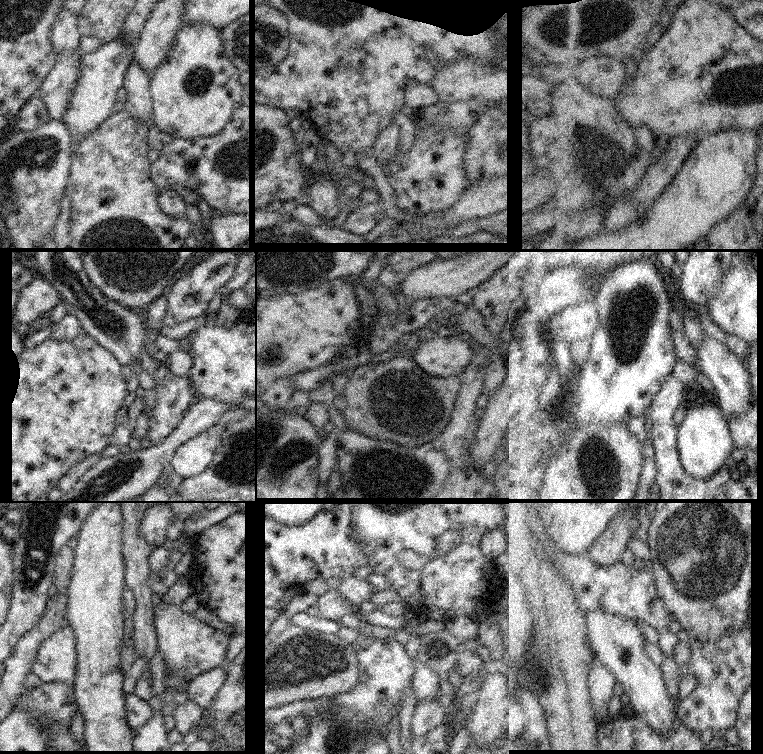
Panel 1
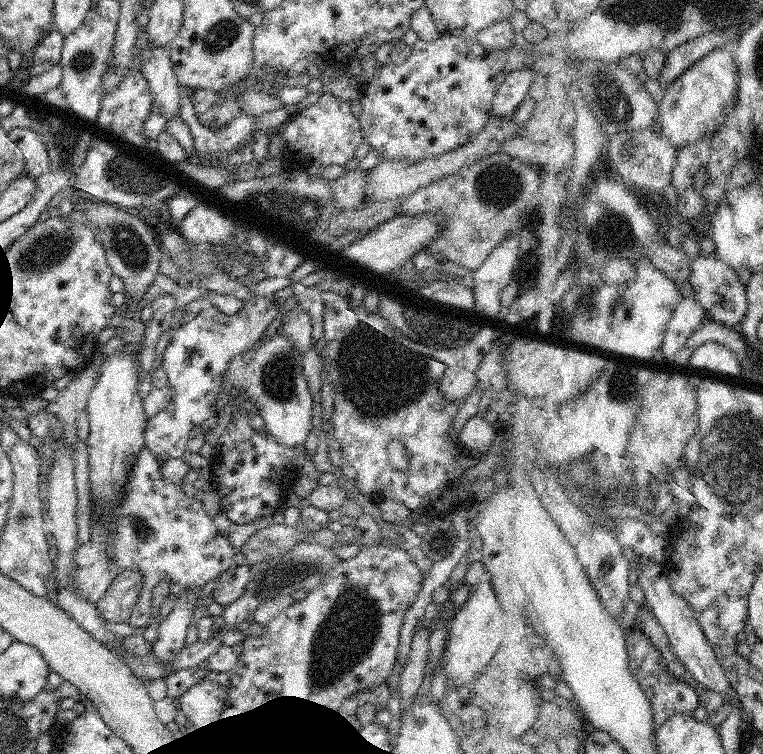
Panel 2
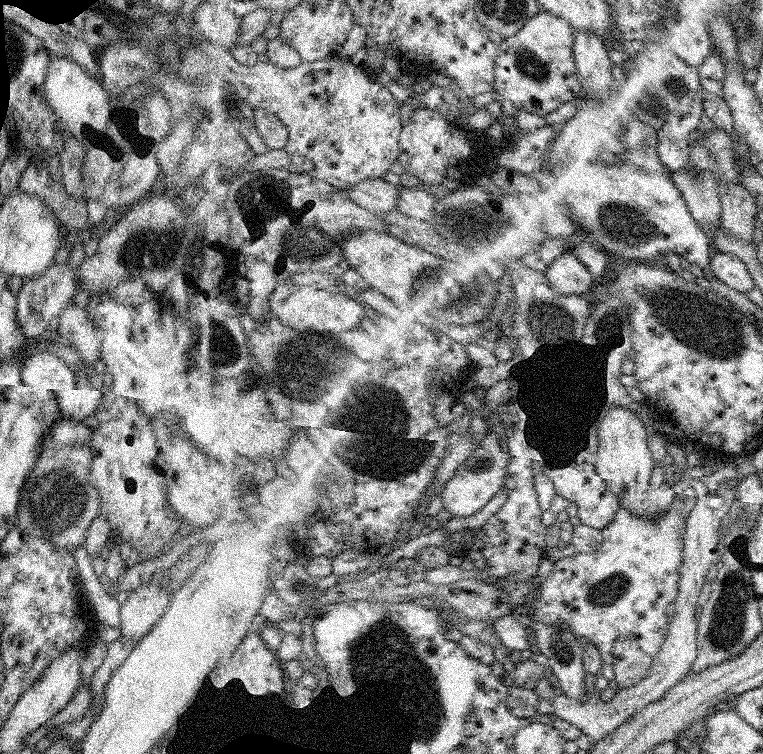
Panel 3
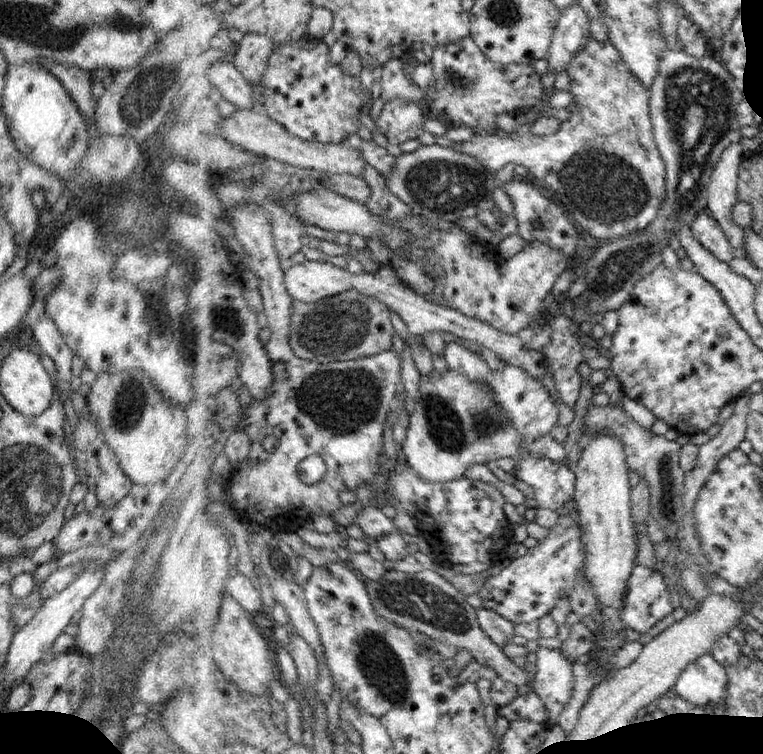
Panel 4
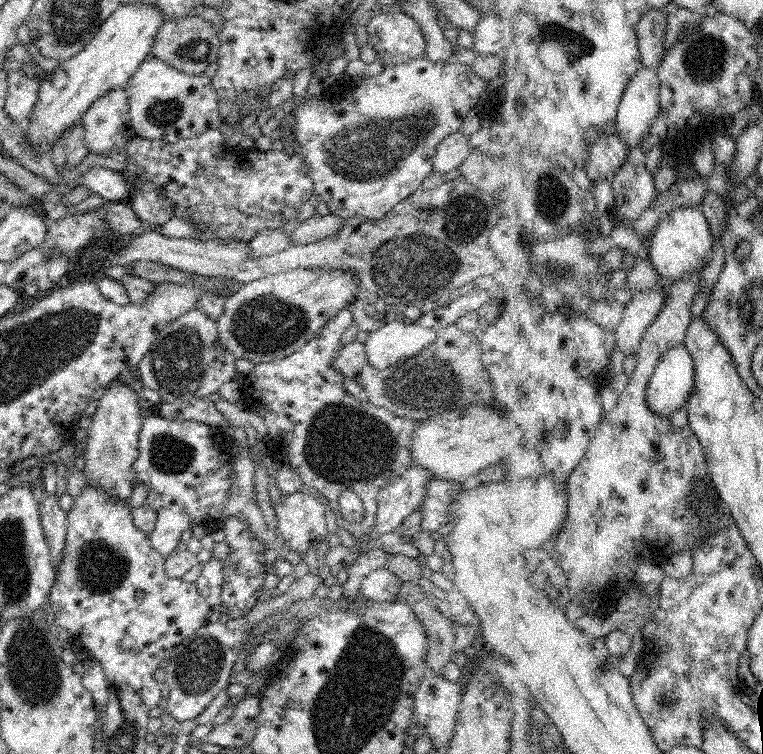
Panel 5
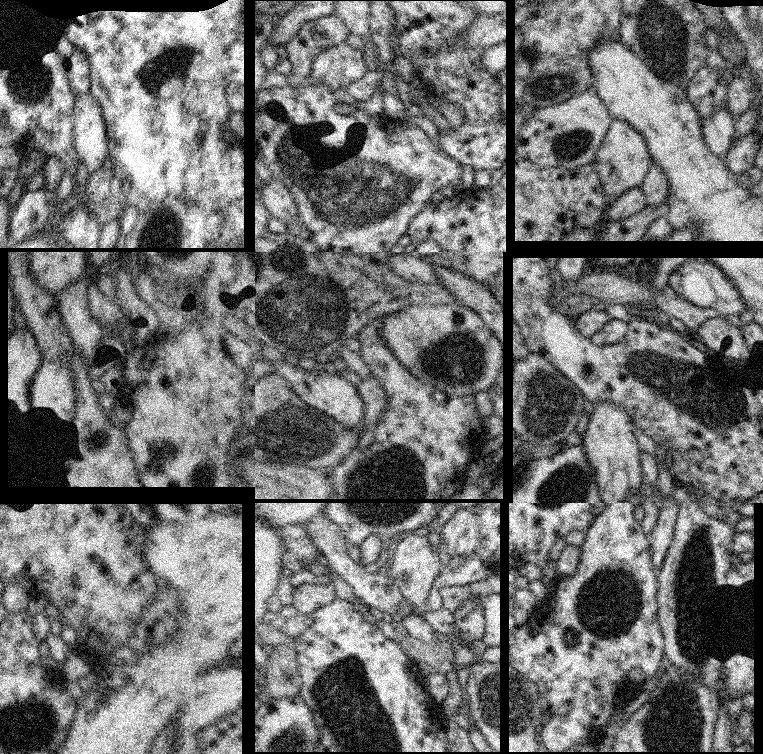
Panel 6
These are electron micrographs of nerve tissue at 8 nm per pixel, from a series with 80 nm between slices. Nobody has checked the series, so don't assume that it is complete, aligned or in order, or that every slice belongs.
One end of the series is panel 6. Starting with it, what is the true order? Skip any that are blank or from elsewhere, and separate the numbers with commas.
6, 5, 3, 2, 4, 1

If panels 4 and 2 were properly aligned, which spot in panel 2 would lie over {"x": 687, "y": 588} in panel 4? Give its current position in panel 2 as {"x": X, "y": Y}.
{"x": 33, "y": 568}

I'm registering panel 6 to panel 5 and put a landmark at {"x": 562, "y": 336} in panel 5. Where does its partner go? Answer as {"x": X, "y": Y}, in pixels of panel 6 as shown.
{"x": 163, "y": 363}

